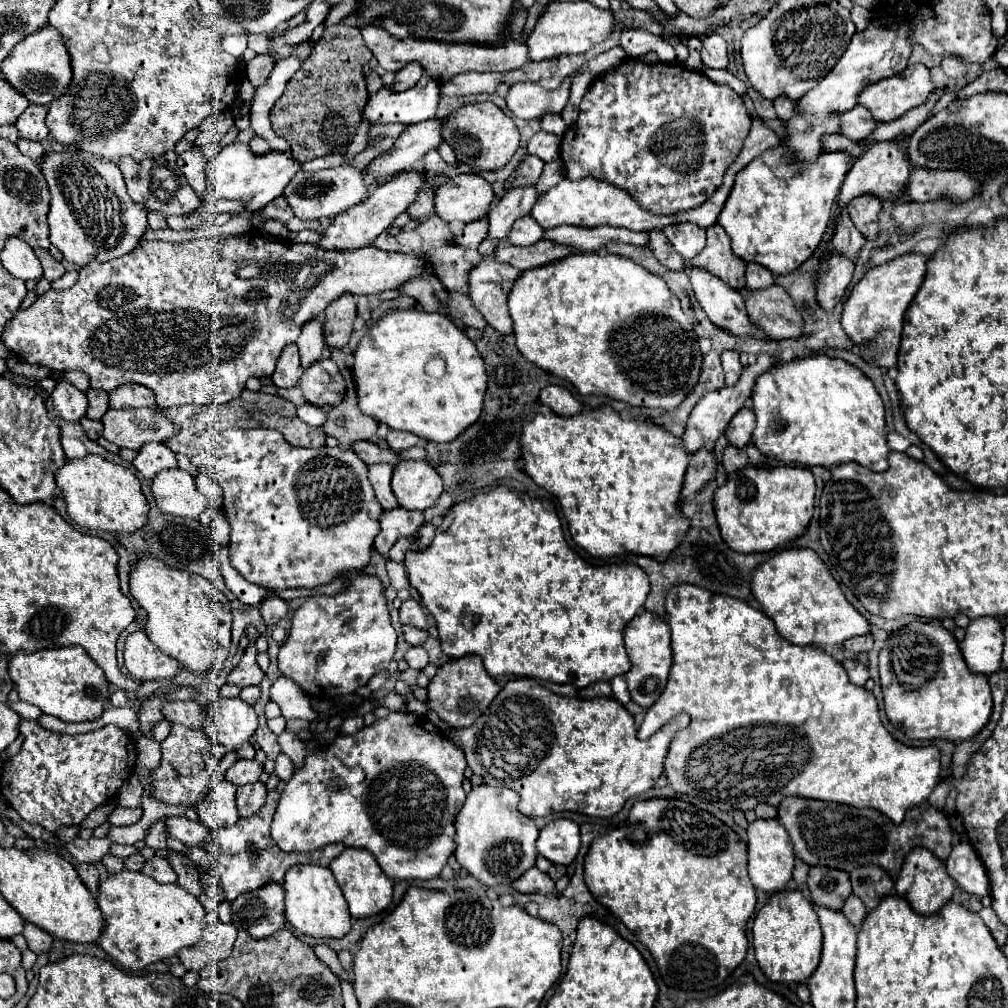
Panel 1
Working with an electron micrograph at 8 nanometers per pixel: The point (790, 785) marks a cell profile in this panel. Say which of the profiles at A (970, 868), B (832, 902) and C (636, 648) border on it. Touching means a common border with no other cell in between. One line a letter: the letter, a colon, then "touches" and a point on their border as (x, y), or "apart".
A: apart
B: apart
C: touches (671, 662)

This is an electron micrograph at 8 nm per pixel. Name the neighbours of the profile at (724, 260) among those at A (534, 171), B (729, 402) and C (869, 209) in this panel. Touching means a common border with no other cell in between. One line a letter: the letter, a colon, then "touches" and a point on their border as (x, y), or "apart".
A: apart
B: apart
C: apart

